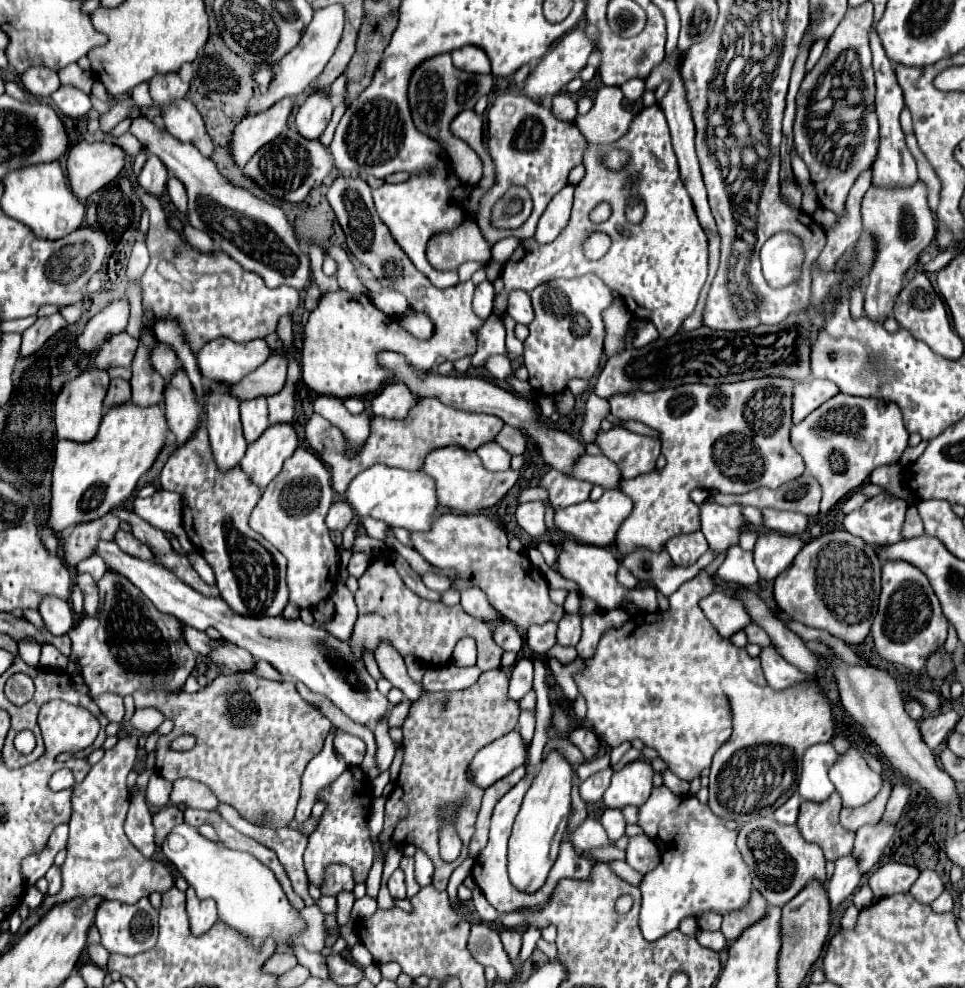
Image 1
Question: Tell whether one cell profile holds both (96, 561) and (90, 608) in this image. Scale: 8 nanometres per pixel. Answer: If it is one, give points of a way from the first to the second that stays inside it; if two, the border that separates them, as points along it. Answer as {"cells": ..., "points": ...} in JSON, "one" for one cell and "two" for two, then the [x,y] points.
{"cells":"two","points":[[75,575],[87,573],[97,581]]}

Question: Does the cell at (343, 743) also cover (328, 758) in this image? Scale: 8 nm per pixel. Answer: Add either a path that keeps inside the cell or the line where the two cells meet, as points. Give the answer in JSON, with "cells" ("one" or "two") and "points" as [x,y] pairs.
{"cells":"two","points":[[332,734],[332,747],[335,748],[335,750],[342,756],[342,759],[345,759],[345,762],[347,763],[348,767]]}

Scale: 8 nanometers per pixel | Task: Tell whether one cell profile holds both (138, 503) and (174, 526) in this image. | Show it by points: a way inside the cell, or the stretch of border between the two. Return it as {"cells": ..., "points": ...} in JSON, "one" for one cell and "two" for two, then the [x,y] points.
{"cells":"one","points":[[155,514]]}

